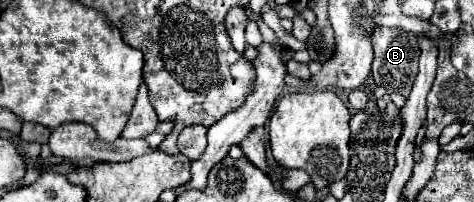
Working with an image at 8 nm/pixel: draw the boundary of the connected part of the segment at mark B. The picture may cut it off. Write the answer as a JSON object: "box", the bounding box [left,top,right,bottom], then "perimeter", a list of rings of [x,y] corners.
{"box":[372,26,420,98],"perimeter":[[[378,26],[372,32],[372,44],[374,44],[374,62],[372,62],[372,76],[378,86],[382,86],[386,92],[398,92],[404,98],[410,96],[414,78],[418,74],[418,56],[420,46],[414,34],[400,30],[400,28],[384,28]]]}

